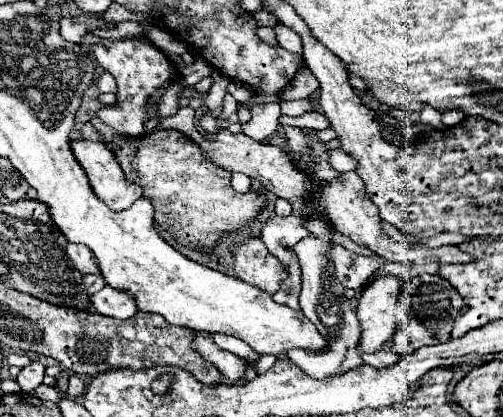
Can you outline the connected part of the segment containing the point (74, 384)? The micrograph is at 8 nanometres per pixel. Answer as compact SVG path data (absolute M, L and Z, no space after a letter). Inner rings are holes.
M70 376L70 386L66 390L66 394L70 398L78 398L84 394L84 380L80 376Z

